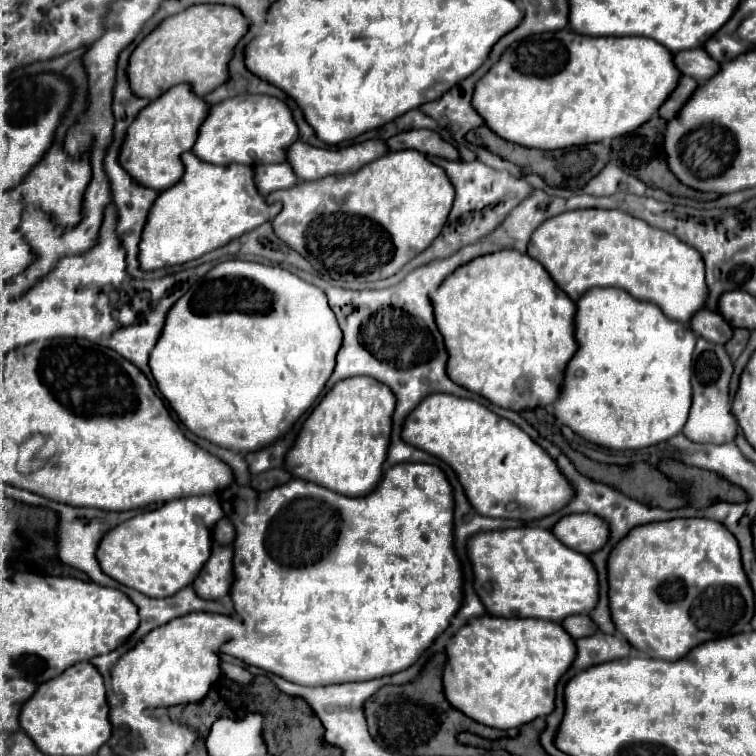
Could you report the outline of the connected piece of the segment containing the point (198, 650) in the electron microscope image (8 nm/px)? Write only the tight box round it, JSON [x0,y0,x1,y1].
[112,612,238,708]

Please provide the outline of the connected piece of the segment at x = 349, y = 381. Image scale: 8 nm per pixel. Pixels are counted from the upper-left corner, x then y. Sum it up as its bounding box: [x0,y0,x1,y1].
[284,376,394,496]

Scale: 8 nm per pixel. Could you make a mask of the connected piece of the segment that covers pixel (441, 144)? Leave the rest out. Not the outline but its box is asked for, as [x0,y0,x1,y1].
[386,130,458,160]

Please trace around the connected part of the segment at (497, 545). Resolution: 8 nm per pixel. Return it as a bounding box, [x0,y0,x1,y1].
[466,528,598,622]

